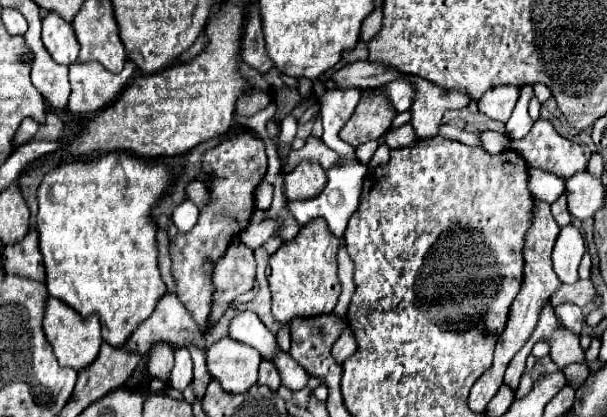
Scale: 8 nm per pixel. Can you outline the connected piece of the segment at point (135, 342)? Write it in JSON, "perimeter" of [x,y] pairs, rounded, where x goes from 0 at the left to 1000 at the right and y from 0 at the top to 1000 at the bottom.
{"perimeter":[[[275,700],[275,705],[262,719],[262,729],[259,729],[259,739],[252,743],[252,753],[249,753],[236,777],[229,777],[229,787],[219,796],[219,806],[213,806],[213,815],[203,825],[203,835],[206,835],[209,844],[239,854],[239,849],[242,849],[252,830],[259,830],[259,825],[278,825],[278,830],[285,830],[285,835],[292,835],[292,830],[298,835],[298,830],[305,830],[308,820],[315,820],[315,825],[334,835],[334,801],[328,796],[328,787],[325,787],[325,777],[318,772],[315,753],[311,753],[311,748],[305,743],[305,734],[295,724],[295,715],[292,715],[288,705],[282,705],[282,700]]]}

